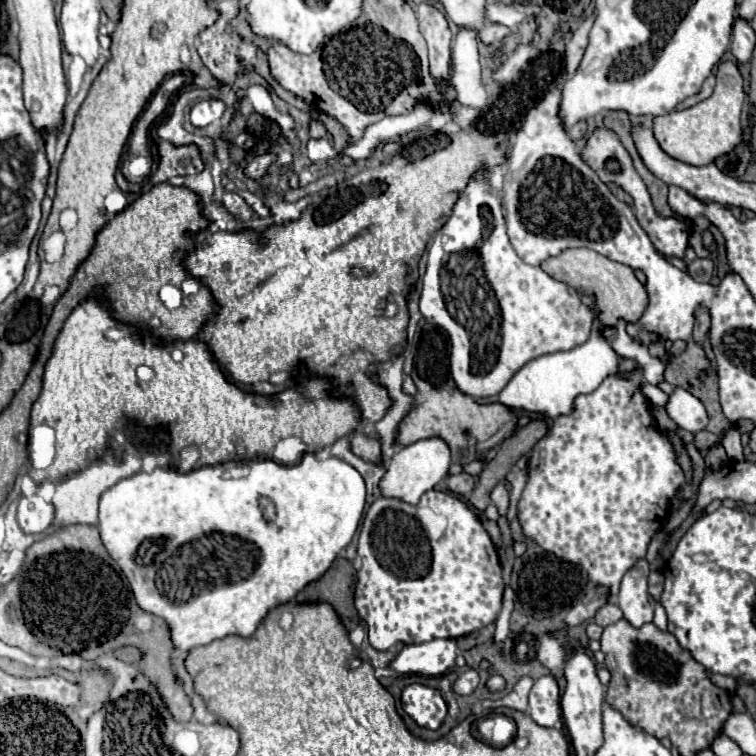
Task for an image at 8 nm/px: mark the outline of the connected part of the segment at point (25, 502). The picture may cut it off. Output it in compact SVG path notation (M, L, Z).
M28 495L18 503L18 525L28 535L46 531L52 523L52 517L52 503L46 503L40 495Z

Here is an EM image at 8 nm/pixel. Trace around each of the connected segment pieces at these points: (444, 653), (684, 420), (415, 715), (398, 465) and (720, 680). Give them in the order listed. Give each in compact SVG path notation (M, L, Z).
M434 639L430 643L404 645L402 651L390 661L388 669L398 673L420 673L426 677L444 675L454 667L458 647L454 639Z
M674 387L674 391L668 395L666 413L678 427L690 433L698 433L708 425L708 413L702 401L682 387Z
M412 683L404 687L400 695L400 703L402 703L402 711L410 715L416 725L432 731L440 729L448 711L442 693L422 683Z
M432 437L432 439L416 441L408 447L402 447L392 457L386 473L380 479L380 493L384 497L392 497L416 505L426 491L436 487L448 475L448 467L450 467L450 449L442 439Z
M710 674L710 680L718 687L726 689L730 693L735 693L737 683L734 678L720 674Z

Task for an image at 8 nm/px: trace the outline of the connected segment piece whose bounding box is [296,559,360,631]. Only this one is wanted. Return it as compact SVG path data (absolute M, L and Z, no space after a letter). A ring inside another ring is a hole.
M336 559L332 567L318 581L306 585L306 595L304 591L296 595L296 601L298 603L304 603L304 601L306 603L314 603L314 601L330 603L334 611L338 613L338 619L342 621L346 631L352 631L360 621L354 609L354 585L356 585L354 573L356 571L350 561Z

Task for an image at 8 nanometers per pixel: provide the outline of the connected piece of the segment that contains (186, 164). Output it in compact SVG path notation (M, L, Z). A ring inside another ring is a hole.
M160 141L158 149L158 169L150 177L150 185L170 183L176 177L194 175L204 169L202 157L194 147L174 147L168 141Z

